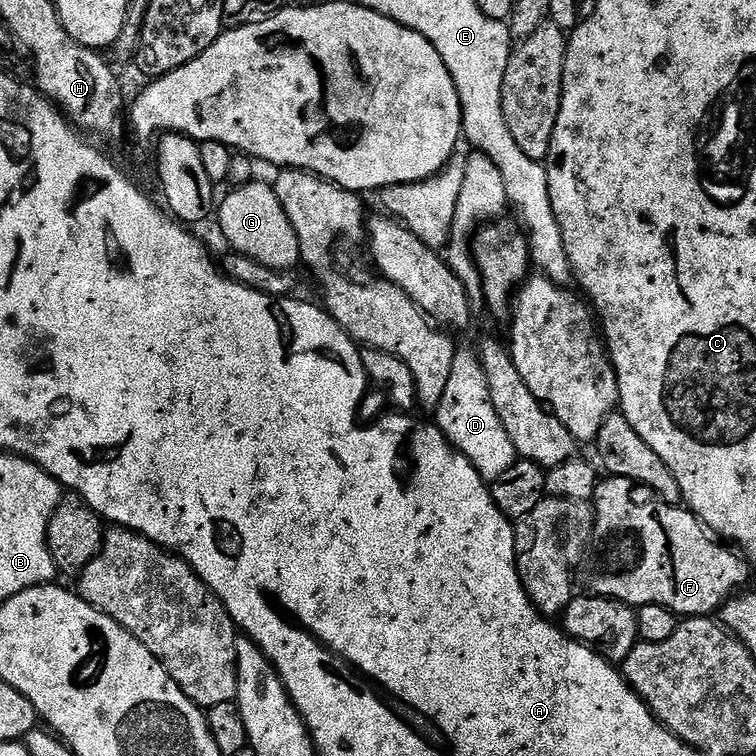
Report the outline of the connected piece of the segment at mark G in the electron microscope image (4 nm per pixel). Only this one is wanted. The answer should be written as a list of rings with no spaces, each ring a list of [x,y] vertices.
[[[253,182],[233,187],[231,190],[233,192],[221,204],[220,201],[218,204],[220,232],[224,235],[225,242],[229,244],[227,247],[246,258],[254,258],[254,262],[262,262],[262,266],[270,266],[279,272],[295,269],[297,267],[295,264],[301,263],[298,234],[294,234],[294,226],[290,222],[290,218],[286,218],[286,210],[282,210],[282,202],[278,202],[275,187],[271,183]]]

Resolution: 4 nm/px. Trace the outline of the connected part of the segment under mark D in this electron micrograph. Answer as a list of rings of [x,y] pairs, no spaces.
[[[475,351],[465,356],[464,353],[457,354],[454,358],[450,382],[446,382],[446,394],[442,394],[442,402],[434,409],[434,416],[436,427],[472,463],[484,480],[497,480],[516,464],[518,457],[514,442],[510,442],[510,434],[506,434],[506,426],[502,426],[502,418],[498,418],[498,410],[494,410],[494,402],[490,402],[486,374]]]

